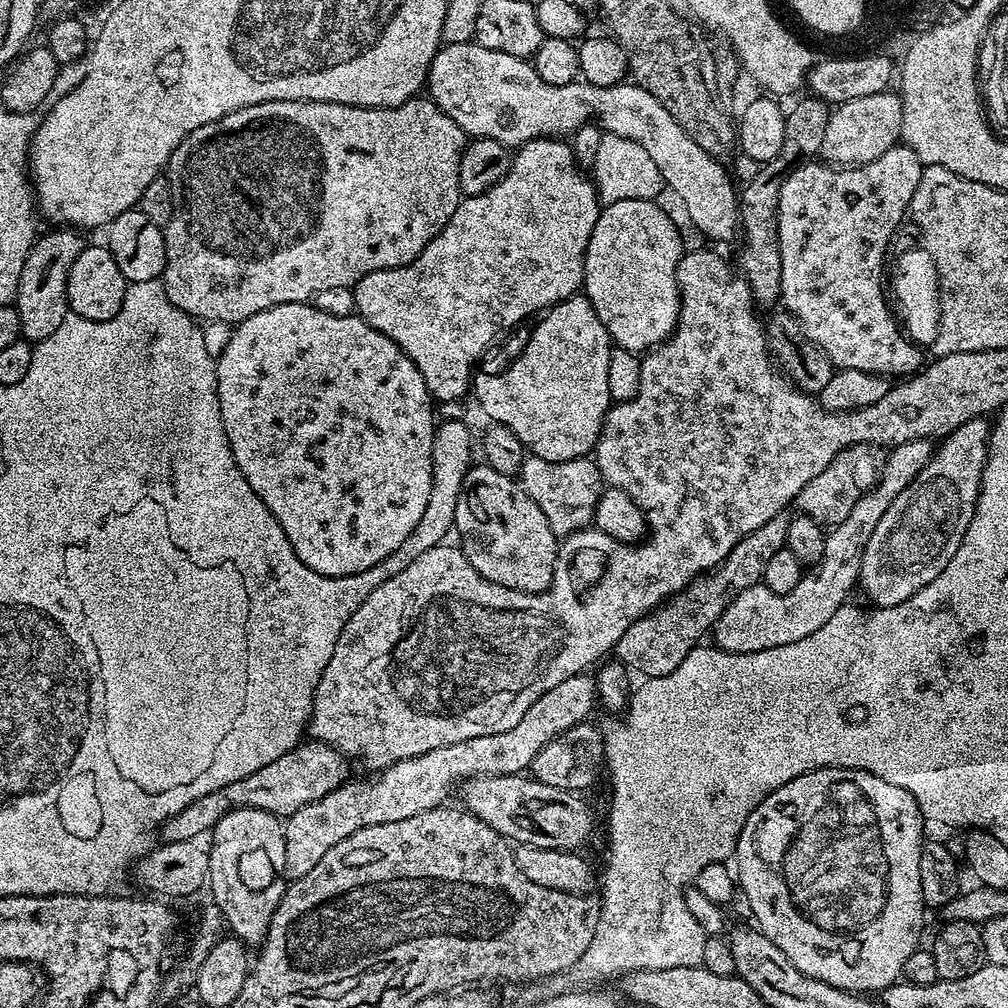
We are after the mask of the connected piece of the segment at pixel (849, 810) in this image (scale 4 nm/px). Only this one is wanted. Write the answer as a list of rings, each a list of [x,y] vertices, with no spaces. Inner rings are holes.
[[[857,768],[814,770],[786,782],[786,786],[778,786],[778,790],[767,796],[753,810],[750,818],[746,818],[746,826],[742,826],[742,834],[736,843],[734,875],[739,891],[744,892],[746,898],[750,898],[752,920],[758,925],[759,931],[763,932],[766,938],[770,938],[770,942],[774,942],[774,946],[778,946],[778,950],[782,950],[782,954],[786,954],[786,958],[790,958],[790,962],[794,962],[794,966],[802,970],[802,974],[835,988],[845,988],[848,992],[879,994],[903,977],[906,958],[910,958],[910,954],[914,954],[922,944],[920,932],[916,928],[923,926],[924,912],[926,913],[922,882],[918,874],[918,862],[926,843],[924,827],[926,821],[918,810],[918,802],[914,802],[908,792],[902,790],[902,786],[894,786]]]

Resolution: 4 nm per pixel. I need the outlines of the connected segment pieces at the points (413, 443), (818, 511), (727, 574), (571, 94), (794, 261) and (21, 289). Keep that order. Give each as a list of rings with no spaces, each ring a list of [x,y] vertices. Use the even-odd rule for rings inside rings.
[[[308,302],[279,304],[235,325],[230,342],[226,342],[226,350],[215,357],[216,393],[234,462],[238,462],[242,478],[250,482],[250,490],[266,502],[266,510],[270,510],[278,526],[282,526],[294,554],[298,554],[311,572],[323,576],[349,576],[378,566],[382,558],[390,558],[390,554],[410,538],[414,526],[418,526],[418,518],[422,518],[422,510],[426,510],[426,498],[430,498],[432,489],[432,443],[436,433],[436,424],[432,420],[434,401],[426,390],[418,366],[414,366],[408,355],[386,338],[386,334],[374,330],[374,326],[360,319],[359,315],[339,316],[336,312],[323,312],[312,306]]]
[[[871,444],[846,446],[837,454],[834,462],[830,462],[830,466],[826,466],[826,470],[818,474],[818,478],[810,478],[810,482],[802,486],[794,501],[795,511],[814,518],[814,522],[825,526],[840,524],[846,514],[854,510],[854,502],[858,502],[858,498],[862,498],[862,494],[875,484],[885,455],[885,449]]]
[[[781,514],[770,518],[766,526],[758,526],[754,534],[746,534],[730,554],[711,573],[696,577],[677,596],[664,601],[659,608],[643,616],[622,634],[614,649],[615,659],[633,673],[641,672],[641,677],[665,676],[670,670],[678,670],[682,658],[690,654],[703,640],[704,635],[715,629],[718,618],[742,590],[761,583],[770,557],[778,554],[786,546],[786,530],[789,517]]]
[[[469,42],[466,44],[444,44],[432,57],[432,65],[428,68],[426,92],[436,105],[450,119],[458,122],[458,126],[469,137],[494,138],[494,142],[502,142],[509,146],[519,146],[531,140],[545,138],[568,138],[573,132],[589,121],[600,125],[607,135],[621,136],[636,144],[654,162],[658,174],[662,174],[665,185],[684,203],[692,224],[704,236],[712,240],[737,239],[740,225],[740,206],[738,188],[732,185],[733,177],[723,168],[721,161],[715,156],[706,154],[676,119],[650,94],[641,84],[621,82],[614,86],[594,86],[577,82],[566,86],[550,86],[550,82],[542,82],[538,78],[538,70],[523,56],[502,54],[498,50],[490,50],[486,46]]]
[[[897,146],[886,150],[886,154],[882,154],[882,158],[874,158],[874,162],[866,162],[865,164],[832,167],[824,162],[814,163],[816,162],[804,162],[793,167],[782,182],[781,197],[778,198],[778,242],[781,250],[780,300],[783,307],[791,314],[793,320],[800,325],[804,335],[828,355],[830,362],[837,369],[866,370],[870,374],[878,374],[889,378],[907,378],[919,372],[925,360],[923,354],[920,353],[923,351],[908,339],[902,331],[893,309],[891,312],[888,309],[887,302],[884,301],[884,288],[886,292],[884,255],[888,252],[888,243],[891,242],[896,227],[909,215],[912,207],[912,195],[914,190],[918,190],[918,178],[922,178],[924,173],[918,154],[914,154],[914,150],[910,150],[907,146]]]
[[[60,226],[56,232],[48,232],[33,244],[26,262],[22,262],[22,274],[18,278],[14,307],[18,310],[20,335],[29,342],[50,338],[54,330],[62,326],[62,318],[68,317],[68,275],[74,258],[86,247],[86,240],[79,236],[79,231],[68,226]]]

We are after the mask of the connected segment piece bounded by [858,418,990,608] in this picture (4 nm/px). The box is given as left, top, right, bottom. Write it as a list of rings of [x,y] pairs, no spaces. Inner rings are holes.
[[[977,418],[970,422],[962,422],[949,436],[943,437],[935,449],[932,460],[920,471],[918,478],[894,502],[890,502],[890,510],[882,514],[882,522],[874,526],[874,534],[870,534],[870,542],[866,542],[866,550],[862,554],[859,587],[873,601],[877,608],[898,606],[898,602],[906,602],[922,586],[934,582],[938,574],[954,558],[954,550],[962,542],[962,534],[970,526],[970,518],[974,518],[976,499],[980,493],[980,479],[984,469],[984,461],[988,459],[988,438],[990,424],[987,419]]]

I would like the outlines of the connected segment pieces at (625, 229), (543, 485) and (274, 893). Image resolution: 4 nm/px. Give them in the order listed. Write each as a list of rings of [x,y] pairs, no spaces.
[[[619,200],[604,204],[598,222],[594,222],[594,234],[590,234],[584,255],[583,295],[594,306],[613,345],[637,354],[647,353],[657,344],[663,344],[676,328],[680,313],[680,287],[676,271],[686,245],[680,241],[675,222],[658,205],[656,200]]]
[[[528,454],[524,457],[518,479],[524,485],[526,494],[538,502],[538,510],[546,514],[546,522],[550,522],[550,530],[554,530],[557,538],[571,536],[595,521],[598,498],[606,487],[600,468],[592,458],[546,462],[546,458]]]
[[[235,808],[226,813],[218,821],[210,833],[212,844],[208,848],[208,883],[212,888],[215,907],[220,909],[223,923],[235,939],[241,940],[245,946],[259,946],[263,944],[268,933],[268,924],[278,910],[280,900],[284,896],[286,877],[286,838],[284,837],[284,824],[281,817],[270,814],[264,810],[253,808]]]

